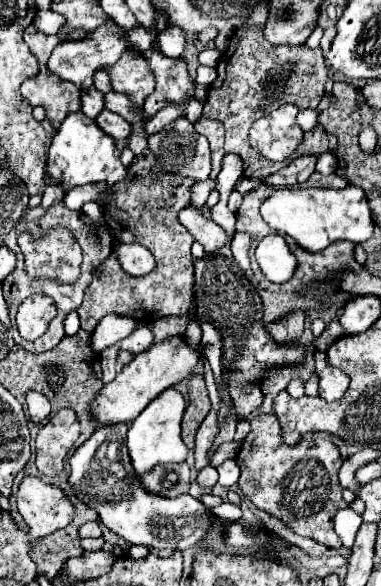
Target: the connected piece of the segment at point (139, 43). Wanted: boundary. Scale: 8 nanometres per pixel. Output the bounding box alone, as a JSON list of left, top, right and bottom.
[47,20,157,90]

